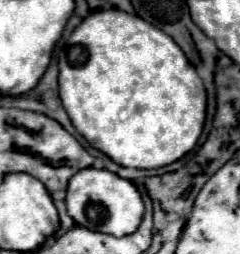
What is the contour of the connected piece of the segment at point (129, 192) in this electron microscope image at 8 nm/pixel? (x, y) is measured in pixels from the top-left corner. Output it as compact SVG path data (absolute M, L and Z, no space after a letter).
M83 168L69 180L65 202L67 202L67 214L75 220L75 224L117 238L133 234L145 214L141 194L133 182L119 178L109 170L97 170L97 168Z

